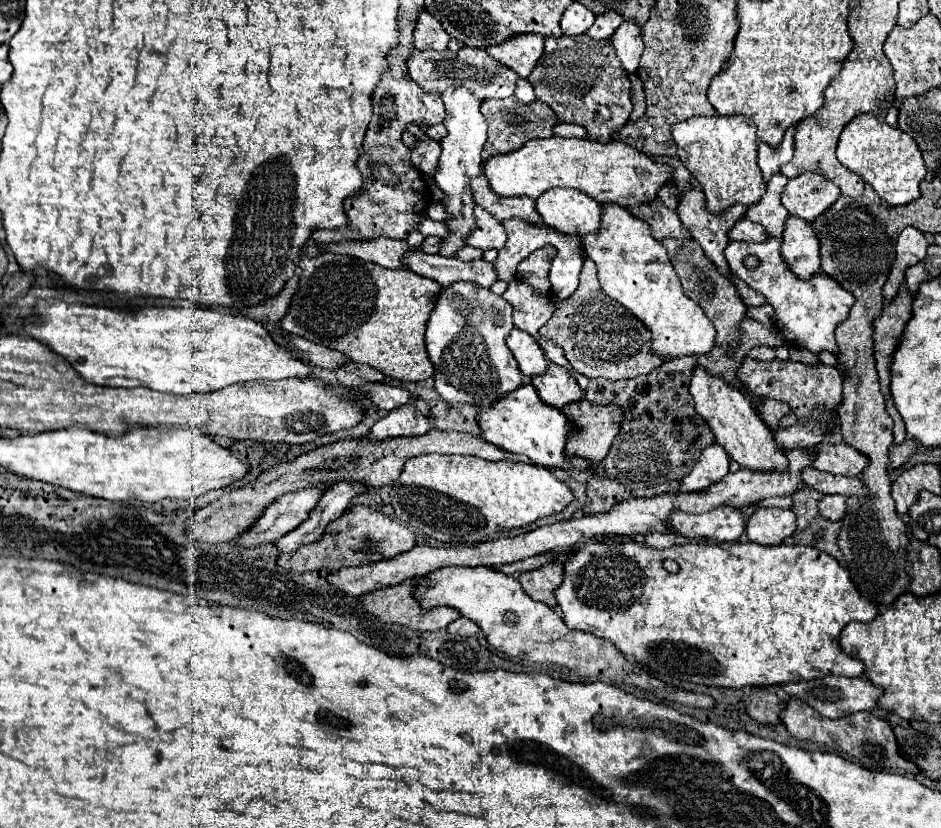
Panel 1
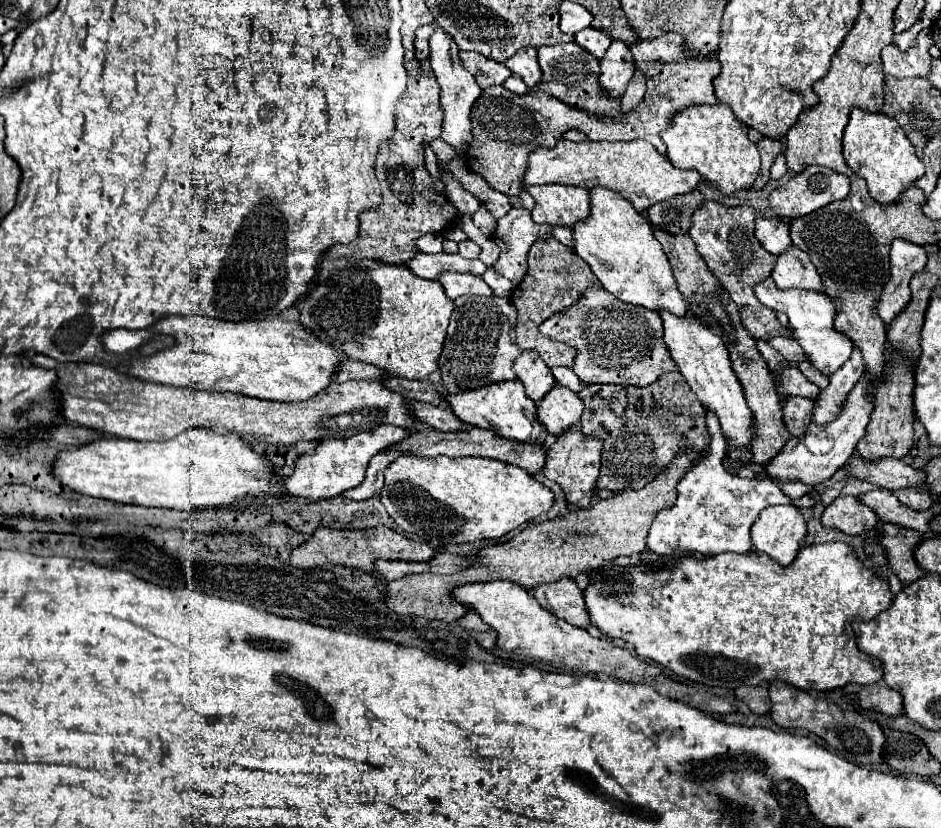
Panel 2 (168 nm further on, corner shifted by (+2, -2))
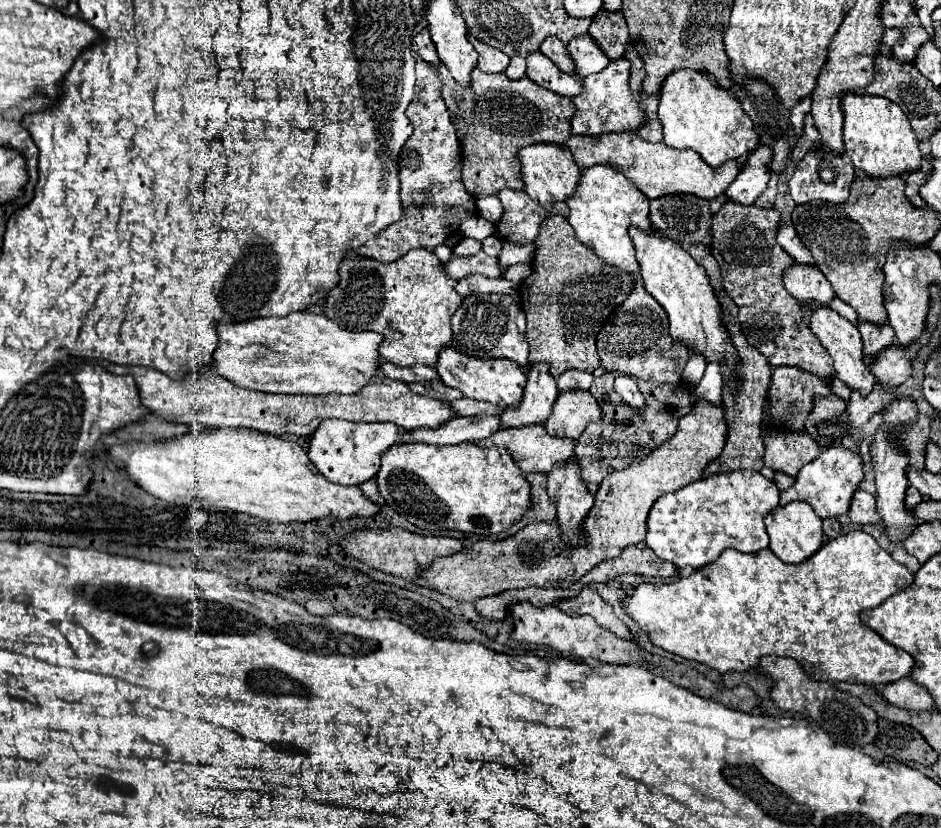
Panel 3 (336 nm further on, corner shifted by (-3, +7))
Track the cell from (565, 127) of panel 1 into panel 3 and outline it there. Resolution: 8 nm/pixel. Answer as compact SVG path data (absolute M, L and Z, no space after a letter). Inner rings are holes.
M626 57L614 59L604 71L588 75L584 79L584 91L572 101L576 105L576 117L572 119L572 133L598 137L612 131L634 131L644 123L644 115L638 109L638 101L630 91L630 61Z

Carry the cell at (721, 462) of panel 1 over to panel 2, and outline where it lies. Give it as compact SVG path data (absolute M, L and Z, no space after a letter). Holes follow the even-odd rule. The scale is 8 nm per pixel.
M706 409L706 426L712 439L707 456L693 464L693 468L679 482L675 506L661 510L649 528L647 550L655 552L657 556L677 558L691 554L715 556L723 552L751 552L753 542L749 530L759 512L773 504L791 504L791 498L785 496L771 480L731 476L721 462L726 453L726 440L715 413L709 409Z

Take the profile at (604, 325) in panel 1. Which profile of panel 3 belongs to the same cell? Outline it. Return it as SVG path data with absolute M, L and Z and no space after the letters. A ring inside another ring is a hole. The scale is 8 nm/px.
M642 279L632 285L626 301L618 305L602 325L596 337L596 351L606 371L618 371L652 383L678 383L690 359L684 345L672 345L668 337L668 315L658 301L646 293Z

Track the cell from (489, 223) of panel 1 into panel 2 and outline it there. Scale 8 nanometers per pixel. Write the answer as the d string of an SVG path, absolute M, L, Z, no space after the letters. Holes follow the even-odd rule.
M473 240L459 242L459 252L457 252L459 256L463 256L463 258L477 258L479 252L481 252L481 248Z

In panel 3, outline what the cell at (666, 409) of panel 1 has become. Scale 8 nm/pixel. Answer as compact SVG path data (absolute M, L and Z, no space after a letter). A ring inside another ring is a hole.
M606 371L602 377L594 379L590 393L598 401L602 419L596 423L590 423L584 429L584 433L578 439L578 445L574 449L574 455L582 465L582 479L586 483L600 483L608 473L622 471L632 461L648 457L656 449L656 445L660 447L676 433L678 419L684 417L686 413L690 413L694 407L692 389L688 383L654 385L654 383L638 379L640 391L646 397L646 407L642 411L632 411L628 407L622 407L620 397L612 387L612 381L614 381L612 371Z

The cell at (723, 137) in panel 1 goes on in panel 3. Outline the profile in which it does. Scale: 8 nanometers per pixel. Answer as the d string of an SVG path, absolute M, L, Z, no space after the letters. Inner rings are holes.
M680 69L664 79L658 119L662 123L666 145L674 149L692 149L710 167L720 167L726 161L744 161L744 157L760 143L750 117L744 113L734 93L708 81L694 69Z

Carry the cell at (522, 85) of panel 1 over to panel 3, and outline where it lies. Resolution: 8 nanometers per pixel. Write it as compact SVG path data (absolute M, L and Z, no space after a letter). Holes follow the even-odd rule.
M512 57L510 59L510 65L506 69L506 75L508 79L522 79L526 73L526 59L522 57Z

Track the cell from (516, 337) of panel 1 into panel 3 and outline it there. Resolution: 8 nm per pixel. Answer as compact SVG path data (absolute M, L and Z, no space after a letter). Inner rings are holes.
M538 361L528 365L528 385L524 389L524 399L520 409L504 411L500 421L502 427L522 427L522 425L536 425L548 419L552 403L556 401L558 385L556 379L550 375L548 363Z

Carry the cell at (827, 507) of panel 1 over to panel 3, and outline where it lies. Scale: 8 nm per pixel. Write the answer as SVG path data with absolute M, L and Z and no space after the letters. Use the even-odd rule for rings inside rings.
M856 491L850 503L850 509L836 517L840 523L852 523L852 525L870 525L870 523L878 523L878 515L876 515L876 505L874 505L874 495L866 493L866 491Z

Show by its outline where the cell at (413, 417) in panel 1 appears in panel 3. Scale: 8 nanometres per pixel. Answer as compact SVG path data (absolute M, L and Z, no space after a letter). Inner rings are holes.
M340 419L322 421L310 437L308 457L316 469L330 481L340 485L362 485L380 469L380 455L398 439L400 429L392 423L350 423Z

